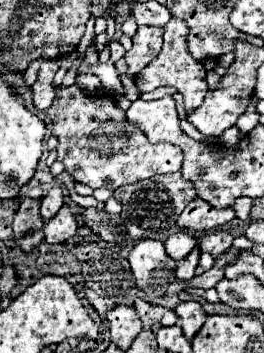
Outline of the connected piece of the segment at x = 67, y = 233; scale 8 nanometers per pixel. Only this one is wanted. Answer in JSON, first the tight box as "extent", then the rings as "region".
{"extent":[44,206,76,244],"region":[[[62,206],[62,210],[58,210],[58,214],[46,222],[44,234],[48,244],[64,244],[76,234],[76,220],[70,214],[68,206]]]}

